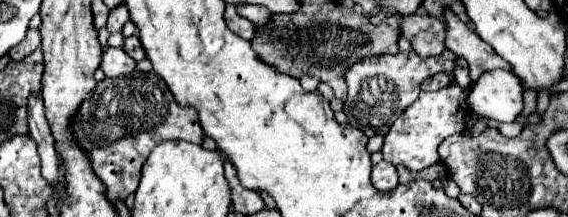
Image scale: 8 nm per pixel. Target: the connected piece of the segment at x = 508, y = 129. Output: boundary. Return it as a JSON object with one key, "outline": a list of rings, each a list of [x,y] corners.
{"outline":[[[514,121],[514,123],[500,123],[500,125],[492,125],[492,127],[496,127],[502,135],[506,135],[506,137],[514,137],[514,135],[518,135],[520,133],[520,129],[524,129],[524,123],[518,123],[518,121]]]}

